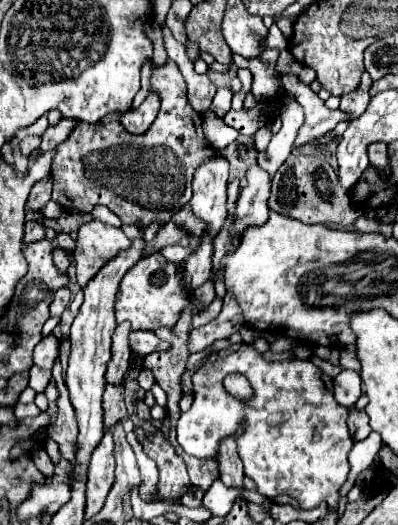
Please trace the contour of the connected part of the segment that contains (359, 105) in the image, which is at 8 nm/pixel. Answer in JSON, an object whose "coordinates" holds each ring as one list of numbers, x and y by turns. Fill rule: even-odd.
{"coordinates":[[364,71,362,79,360,79,360,85,352,93,342,95,340,109,348,111,352,117,360,117,364,113,364,109,368,107,368,101,370,101,370,95,368,95,370,85,372,85,372,79,368,77,368,71]]}

